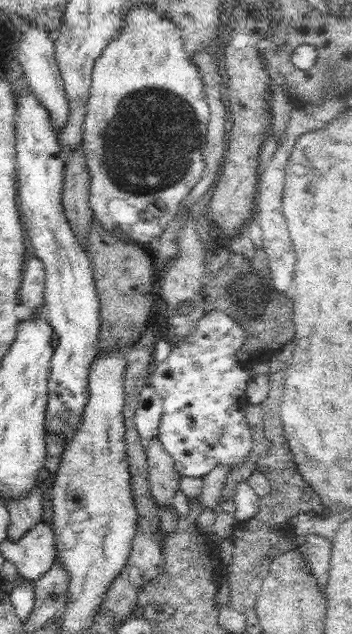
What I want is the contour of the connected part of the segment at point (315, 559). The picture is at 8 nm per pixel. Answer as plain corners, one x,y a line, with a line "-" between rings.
309,534
303,540
303,552
313,576
319,582
319,588
325,593
327,573
329,573
329,557
331,557
331,543
317,534

